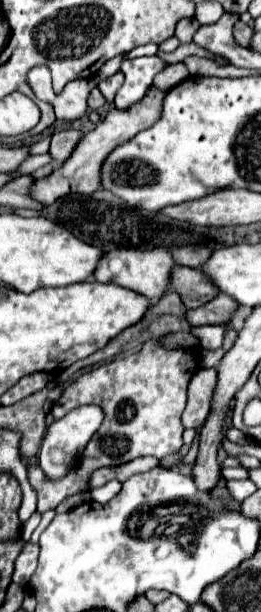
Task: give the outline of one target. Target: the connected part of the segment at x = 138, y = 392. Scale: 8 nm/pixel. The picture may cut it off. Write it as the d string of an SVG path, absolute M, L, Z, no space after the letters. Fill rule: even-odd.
M152 340L134 356L84 372L66 388L60 400L52 404L50 414L55 419L64 417L66 412L82 404L98 404L104 410L104 422L66 476L48 480L40 466L28 464L28 480L38 496L38 512L54 510L64 498L86 492L88 480L96 468L126 464L140 456L162 460L182 448L184 426L180 416L186 406L186 386L200 364L194 350L164 350L158 342L160 340Z

